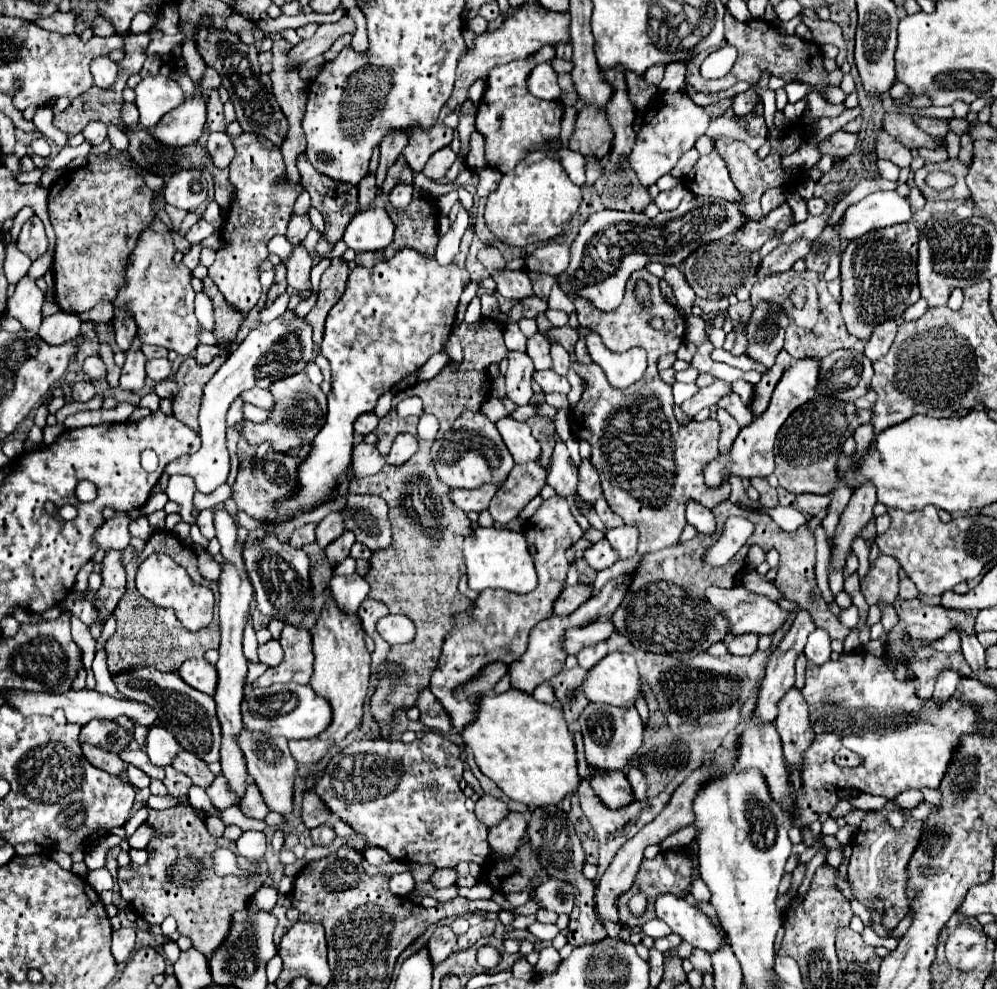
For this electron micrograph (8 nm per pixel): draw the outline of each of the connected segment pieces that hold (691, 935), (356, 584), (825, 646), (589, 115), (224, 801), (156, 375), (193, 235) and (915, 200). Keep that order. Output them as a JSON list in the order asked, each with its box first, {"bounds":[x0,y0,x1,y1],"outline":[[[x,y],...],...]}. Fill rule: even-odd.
[{"bounds":[656,895,726,953],"outline":[[[660,895],[656,899],[656,915],[672,927],[686,943],[714,953],[722,947],[726,935],[714,927],[714,923],[696,907],[674,895]]]},{"bounds":[330,573,370,613],"outline":[[[352,573],[352,575],[334,575],[330,581],[330,591],[342,611],[356,613],[360,603],[366,599],[370,587],[362,575]]]},{"bounds":[804,629,830,665],"outline":[[[814,629],[810,635],[808,635],[808,643],[804,647],[804,655],[816,663],[816,665],[822,665],[826,661],[830,661],[830,635],[824,631],[824,629]]]},{"bounds":[568,105,614,157],"outline":[[[584,105],[576,115],[568,149],[578,151],[582,155],[606,157],[612,149],[612,139],[614,131],[606,119],[604,109],[594,105]]]},{"bounds":[208,775,238,809],"outline":[[[218,775],[216,781],[212,783],[210,791],[208,791],[212,803],[218,807],[218,809],[226,809],[226,807],[232,807],[232,805],[238,805],[238,795],[228,787],[228,781],[224,775]]]},{"bounds":[146,359,172,381],"outline":[[[150,359],[146,361],[146,375],[154,381],[164,381],[172,373],[172,363],[168,359]]]},{"bounds":[186,219,216,243],"outline":[[[200,219],[196,225],[190,227],[190,231],[186,233],[186,239],[188,239],[190,243],[202,243],[202,241],[204,241],[206,237],[210,237],[214,231],[216,231],[216,229],[214,229],[208,221]]]},{"bounds":[906,171,926,210],"outline":[[[911,171],[906,182],[910,187],[910,193],[907,199],[910,202],[910,205],[913,210],[918,210],[924,207],[924,205],[926,204],[926,199],[916,187],[914,182],[914,175],[915,173]]]}]

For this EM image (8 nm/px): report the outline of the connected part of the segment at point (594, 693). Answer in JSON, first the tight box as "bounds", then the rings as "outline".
{"bounds":[586,653,642,709],"outline":[[[610,653],[586,677],[586,697],[594,703],[608,703],[628,709],[642,695],[642,681],[636,661],[628,653]]]}

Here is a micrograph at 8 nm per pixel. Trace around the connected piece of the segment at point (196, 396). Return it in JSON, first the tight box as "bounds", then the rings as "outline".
{"bounds":[172,357,226,431],"outline":[[[216,357],[210,365],[204,367],[198,365],[196,359],[184,359],[184,363],[174,375],[174,381],[178,383],[178,393],[172,399],[174,417],[178,417],[194,431],[198,431],[198,409],[200,409],[202,389],[208,383],[208,379],[214,375],[214,371],[224,363],[224,359],[226,357]]]}

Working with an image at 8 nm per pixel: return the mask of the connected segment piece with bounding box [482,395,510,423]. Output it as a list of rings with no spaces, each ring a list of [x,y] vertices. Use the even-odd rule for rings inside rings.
[[[490,395],[490,397],[486,399],[486,403],[482,405],[482,413],[486,413],[494,423],[496,423],[498,419],[502,419],[502,417],[510,417],[510,413],[504,409],[502,401],[498,401],[498,397],[494,397],[494,395]]]

